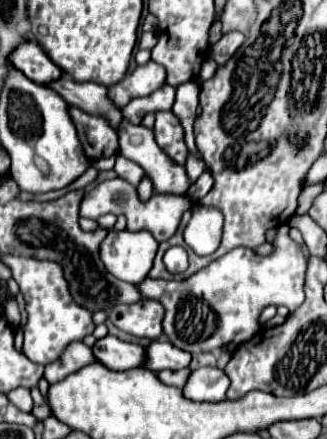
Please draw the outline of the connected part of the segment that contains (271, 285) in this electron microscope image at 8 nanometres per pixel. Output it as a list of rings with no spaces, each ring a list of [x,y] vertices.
[[[286,228],[278,230],[273,242],[275,250],[270,256],[258,256],[250,248],[234,248],[228,252],[224,258],[214,260],[200,272],[192,274],[186,280],[180,282],[170,282],[170,280],[152,280],[146,278],[136,288],[140,288],[142,296],[158,300],[166,308],[164,316],[164,334],[168,340],[176,346],[182,348],[190,354],[200,354],[200,352],[216,352],[224,344],[242,344],[250,340],[258,332],[258,318],[260,312],[266,306],[286,306],[288,310],[296,310],[304,302],[304,272],[306,272],[306,256],[302,248],[292,242]]]

